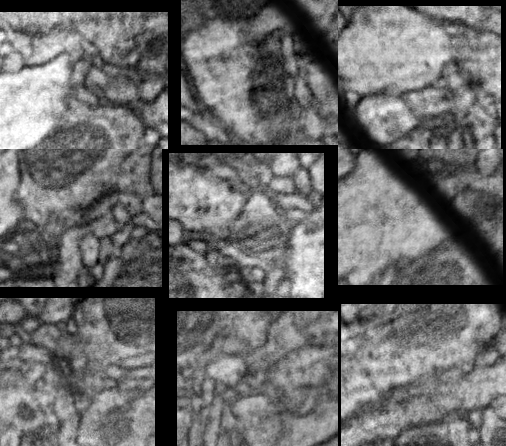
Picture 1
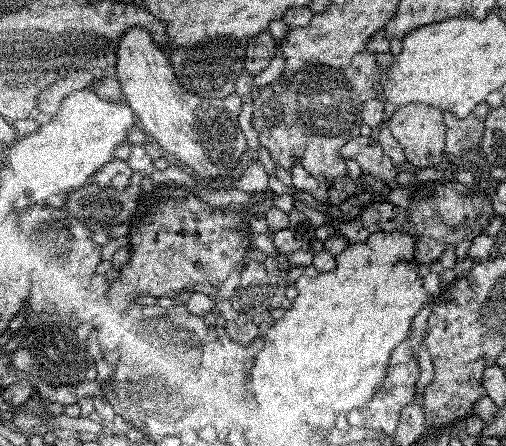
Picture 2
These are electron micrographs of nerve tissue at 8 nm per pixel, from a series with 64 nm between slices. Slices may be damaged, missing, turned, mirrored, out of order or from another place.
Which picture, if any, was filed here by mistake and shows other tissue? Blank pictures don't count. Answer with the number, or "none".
none

